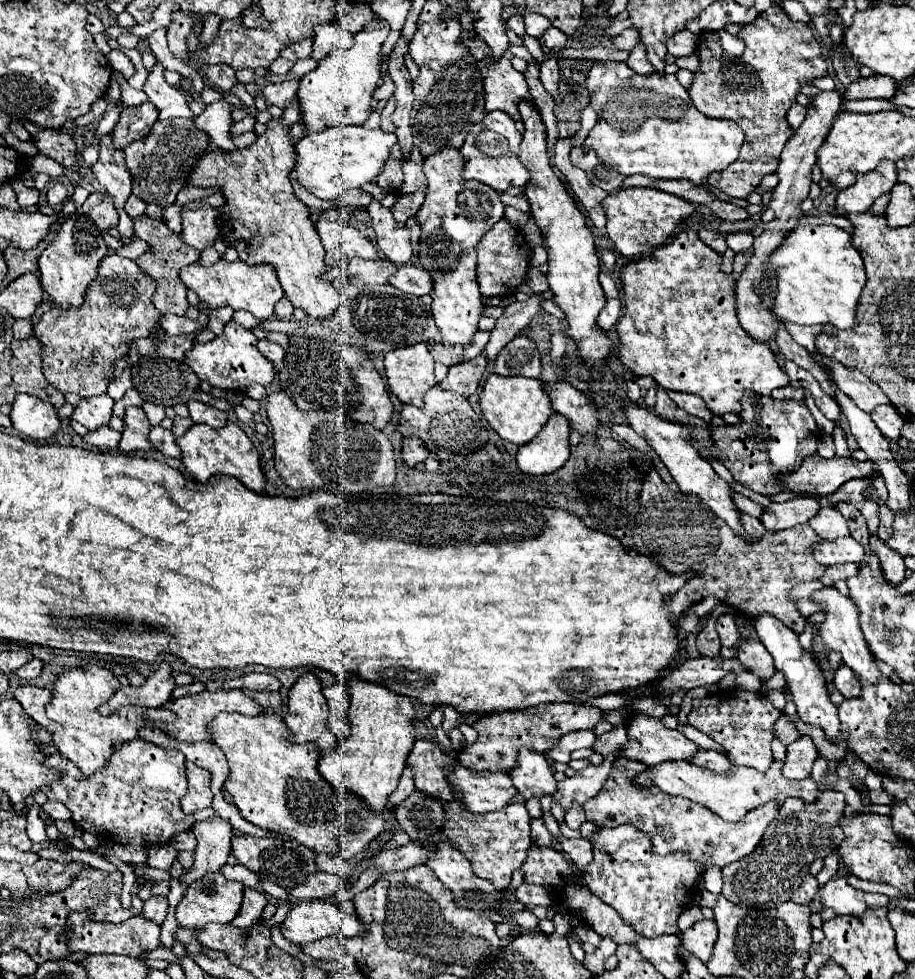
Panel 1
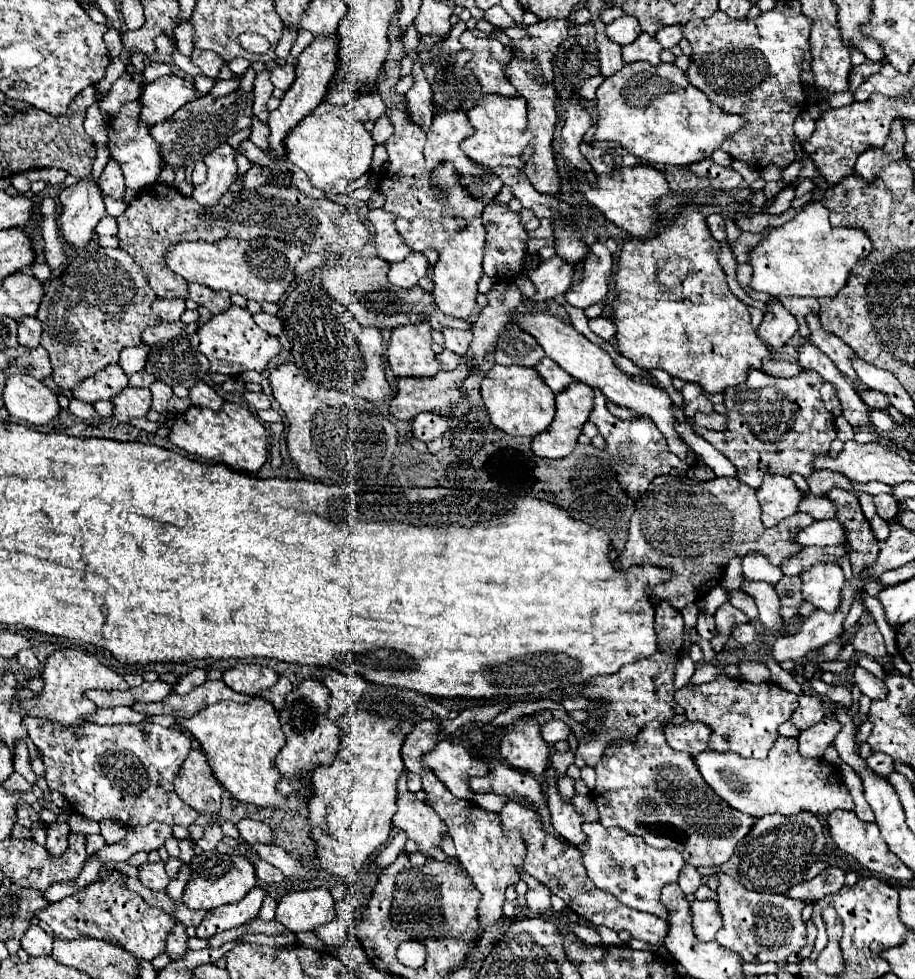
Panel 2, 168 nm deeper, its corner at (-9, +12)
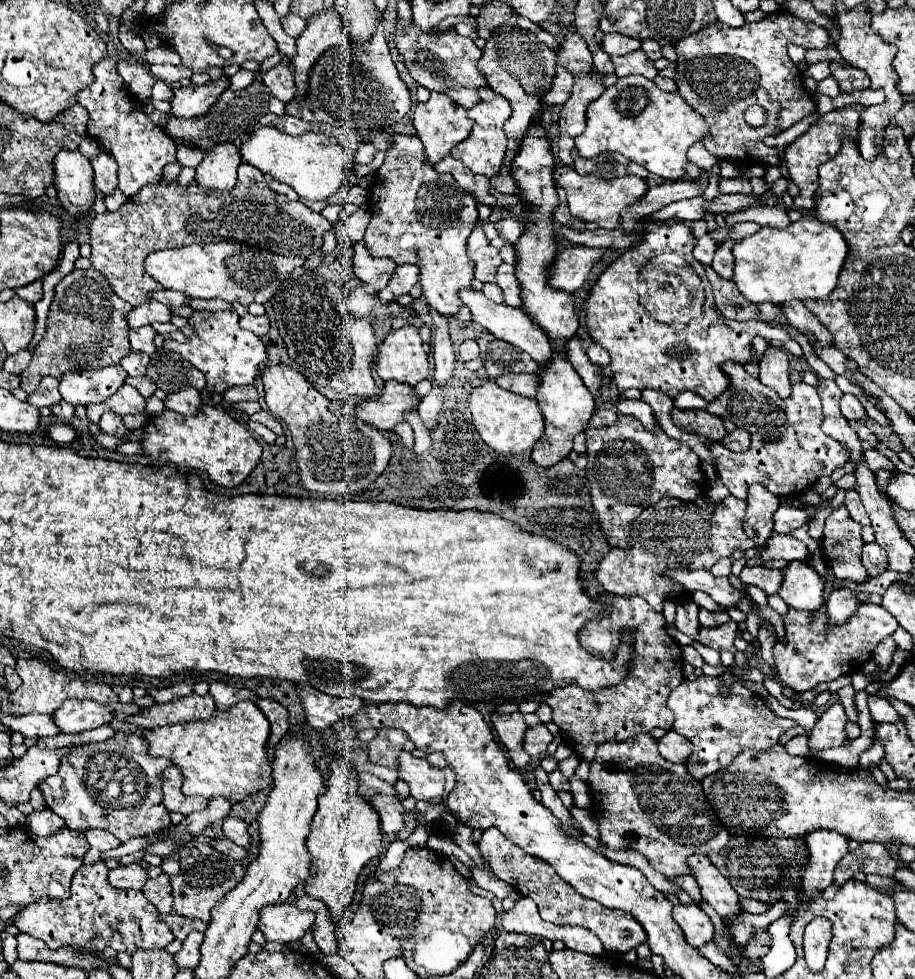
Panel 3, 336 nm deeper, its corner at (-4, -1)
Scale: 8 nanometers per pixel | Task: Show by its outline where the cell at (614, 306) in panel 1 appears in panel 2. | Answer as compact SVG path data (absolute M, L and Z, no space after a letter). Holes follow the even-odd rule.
M612 316L592 318L592 320L590 320L590 330L592 330L594 334L598 334L600 338L604 338L604 340L612 340L612 336L616 334L614 318L612 318Z

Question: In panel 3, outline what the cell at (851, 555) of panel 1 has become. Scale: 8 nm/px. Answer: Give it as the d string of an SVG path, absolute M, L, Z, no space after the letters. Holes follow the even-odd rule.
M773 533L761 553L763 561L775 561L775 559L783 559L783 561L795 561L795 559L805 559L807 555L807 547L805 543L793 539L791 535L779 535Z

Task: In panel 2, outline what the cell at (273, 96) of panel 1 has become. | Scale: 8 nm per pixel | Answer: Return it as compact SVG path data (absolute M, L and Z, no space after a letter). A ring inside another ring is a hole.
M284 64L284 66L274 68L274 70L270 70L270 74L272 74L272 84L274 84L276 88L284 90L284 92L286 92L286 90L292 86L292 82L294 82L294 66L290 66L290 64Z

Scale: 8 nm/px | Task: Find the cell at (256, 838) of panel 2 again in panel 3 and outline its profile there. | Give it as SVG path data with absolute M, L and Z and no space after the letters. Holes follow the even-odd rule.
M227 817L223 821L223 833L225 837L229 837L233 843L241 845L241 847L249 847L249 831L247 831L247 823L243 819L237 817Z

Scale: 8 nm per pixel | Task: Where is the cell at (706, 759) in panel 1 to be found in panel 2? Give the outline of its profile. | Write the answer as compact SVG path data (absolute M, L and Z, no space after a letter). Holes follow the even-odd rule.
M684 722L680 726L668 724L664 728L666 740L674 750L698 754L708 750L710 744L710 728L702 722Z

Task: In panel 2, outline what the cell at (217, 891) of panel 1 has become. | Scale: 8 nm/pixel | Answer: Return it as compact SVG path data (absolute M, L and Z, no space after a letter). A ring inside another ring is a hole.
M210 850L202 852L200 856L194 856L190 864L192 864L192 880L184 888L182 896L182 902L188 908L212 910L222 904L236 904L256 886L254 866L250 864L250 860L246 860L240 854L224 854L218 850Z

